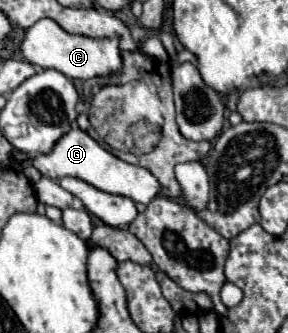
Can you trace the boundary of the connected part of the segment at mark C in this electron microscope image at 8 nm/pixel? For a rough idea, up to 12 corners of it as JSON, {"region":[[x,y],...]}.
{"region":[[51,18],[27,30],[31,64],[73,80],[123,68],[119,38],[69,34]]}

